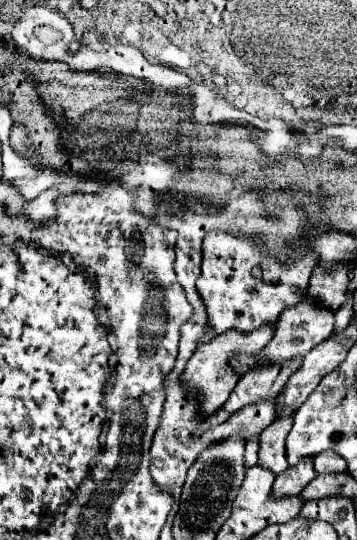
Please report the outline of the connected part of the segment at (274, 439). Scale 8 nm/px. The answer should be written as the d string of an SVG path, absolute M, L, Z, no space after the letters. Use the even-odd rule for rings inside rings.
M292 416L274 420L262 434L260 434L260 450L258 450L258 466L270 468L276 476L288 468L286 462L286 436L292 428Z

